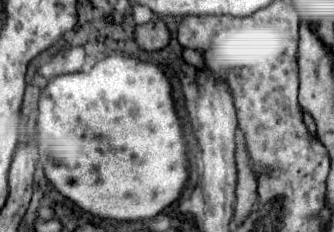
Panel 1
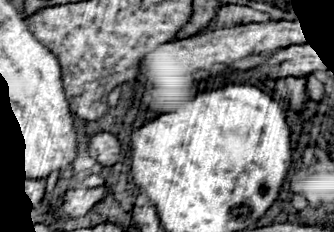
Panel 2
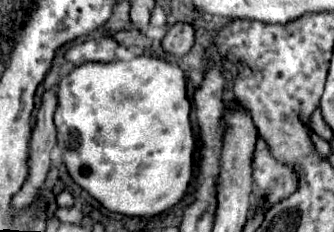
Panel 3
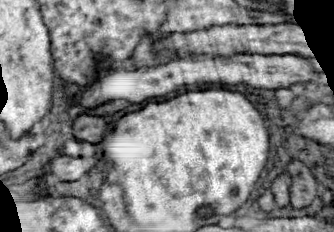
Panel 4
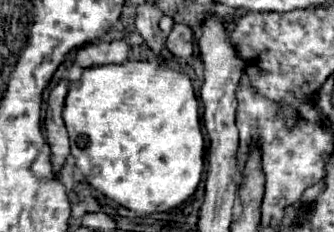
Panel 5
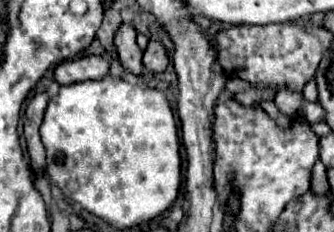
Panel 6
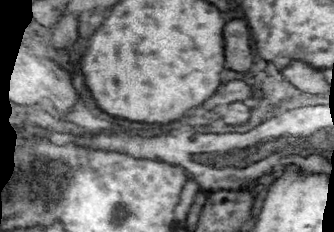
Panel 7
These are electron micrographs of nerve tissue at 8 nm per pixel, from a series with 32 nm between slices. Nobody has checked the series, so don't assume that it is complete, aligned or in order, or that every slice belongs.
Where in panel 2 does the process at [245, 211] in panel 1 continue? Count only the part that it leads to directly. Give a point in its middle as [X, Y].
[227, 16]

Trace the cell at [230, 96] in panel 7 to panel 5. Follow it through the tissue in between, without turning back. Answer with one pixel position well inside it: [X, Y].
[148, 17]

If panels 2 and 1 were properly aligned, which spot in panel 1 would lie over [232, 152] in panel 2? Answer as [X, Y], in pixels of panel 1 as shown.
[114, 160]

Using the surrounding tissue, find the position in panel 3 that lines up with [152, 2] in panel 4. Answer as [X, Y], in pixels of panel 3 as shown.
[287, 128]

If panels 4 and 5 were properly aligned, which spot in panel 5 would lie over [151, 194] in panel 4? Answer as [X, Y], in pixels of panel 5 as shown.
[109, 91]

